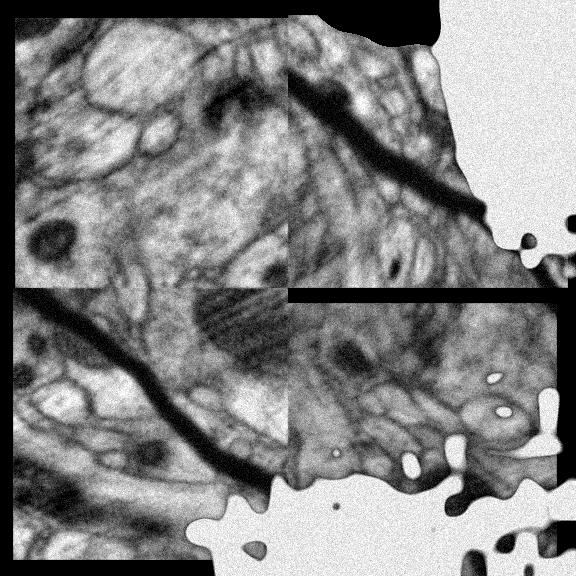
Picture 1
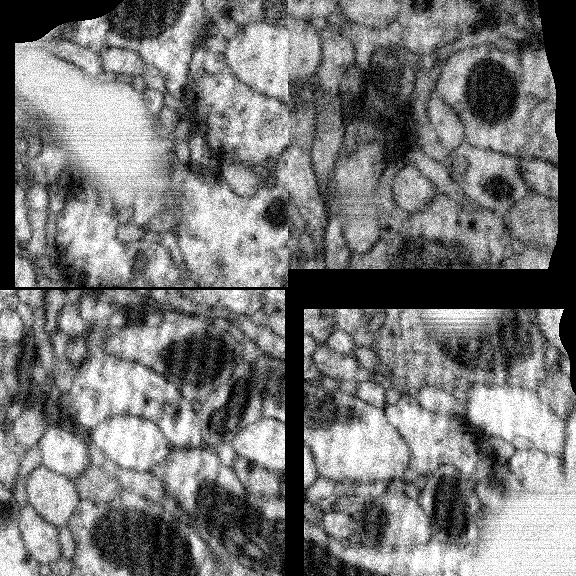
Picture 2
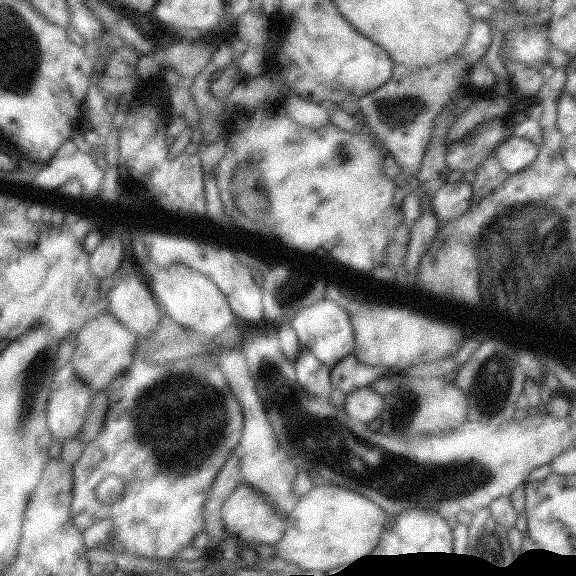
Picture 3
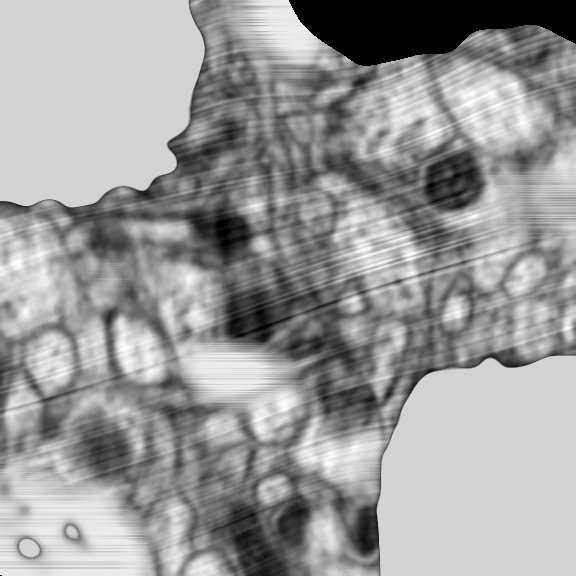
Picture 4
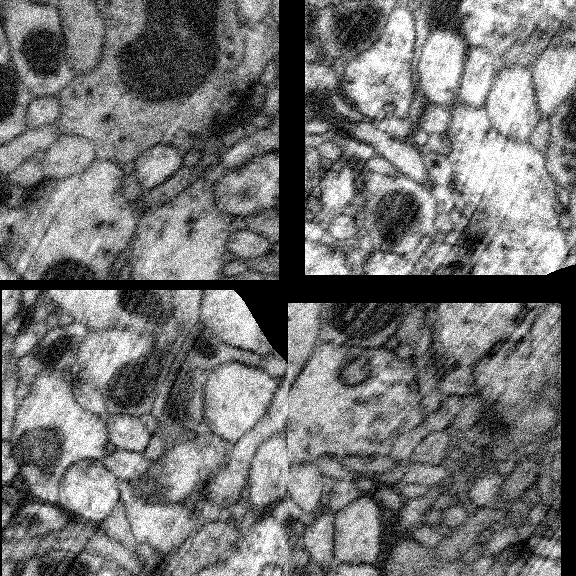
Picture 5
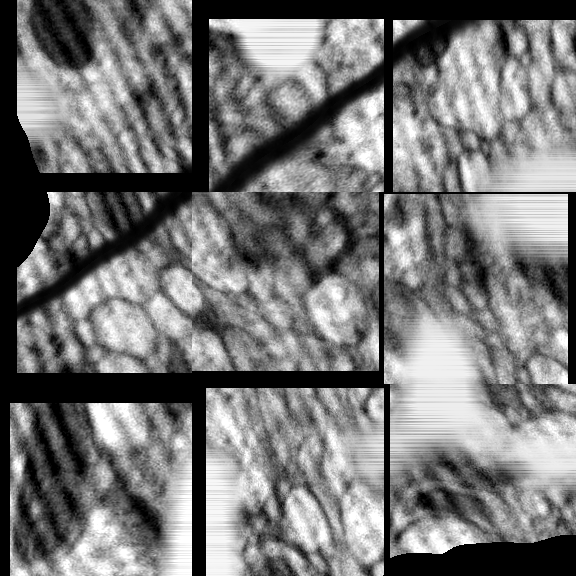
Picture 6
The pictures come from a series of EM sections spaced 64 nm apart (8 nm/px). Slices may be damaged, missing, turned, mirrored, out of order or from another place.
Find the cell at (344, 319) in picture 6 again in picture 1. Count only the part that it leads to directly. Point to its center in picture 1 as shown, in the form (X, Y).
(65, 403)

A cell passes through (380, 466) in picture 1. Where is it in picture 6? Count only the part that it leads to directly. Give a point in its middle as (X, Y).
(121, 419)

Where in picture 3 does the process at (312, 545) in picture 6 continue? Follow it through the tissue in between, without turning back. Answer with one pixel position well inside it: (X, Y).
(250, 518)

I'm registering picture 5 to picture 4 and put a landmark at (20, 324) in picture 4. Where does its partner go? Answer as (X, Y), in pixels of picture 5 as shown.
(524, 154)

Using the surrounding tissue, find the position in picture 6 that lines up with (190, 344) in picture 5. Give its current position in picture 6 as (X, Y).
(427, 493)

